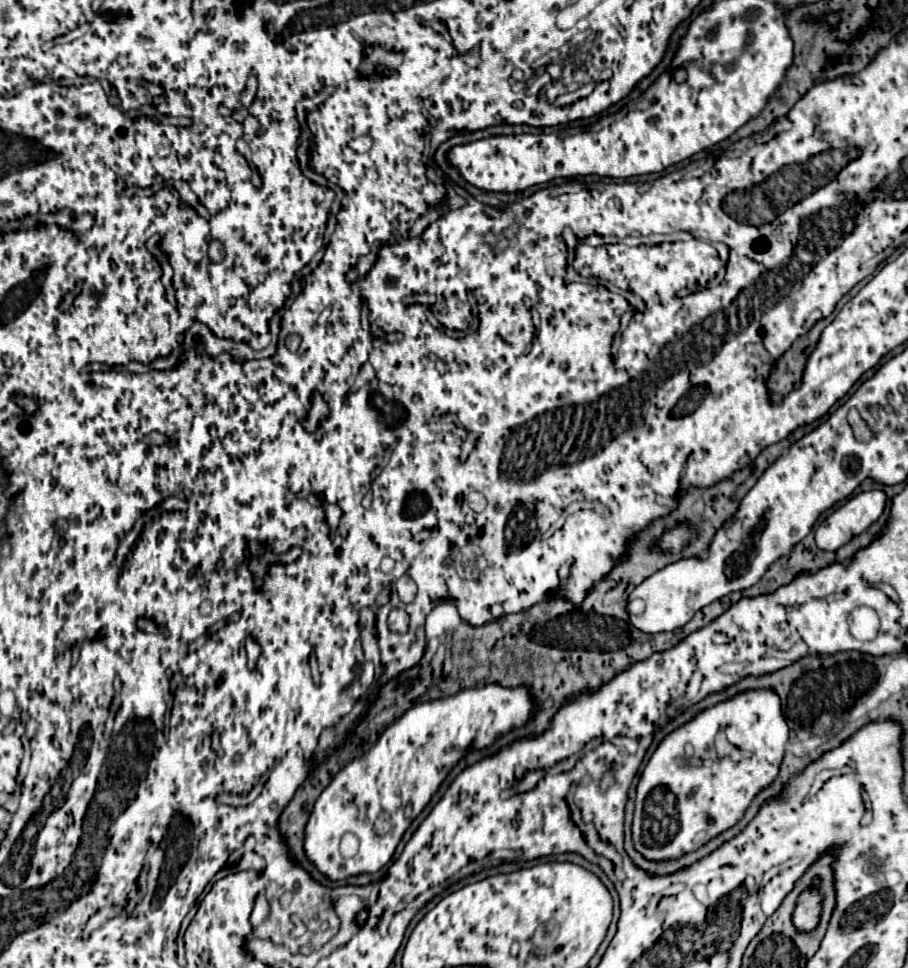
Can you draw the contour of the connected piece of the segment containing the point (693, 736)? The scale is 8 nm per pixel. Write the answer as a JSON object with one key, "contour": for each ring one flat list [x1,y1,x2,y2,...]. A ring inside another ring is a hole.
{"contour":[[768,688,736,694,672,730,648,760,636,788,634,848,648,860,678,858,734,826,744,816,752,798,778,776,778,764,782,762,787,742,788,724,782,714,782,702],[718,726,724,726,730,742,752,752,752,756,742,762,732,762,728,756,718,758,714,750],[686,744,696,750,696,758,702,762,698,768,680,768,676,764,676,756,684,756]]}

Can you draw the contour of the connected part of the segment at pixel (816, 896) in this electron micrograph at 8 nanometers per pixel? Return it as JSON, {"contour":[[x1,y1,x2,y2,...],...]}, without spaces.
{"contour":[[810,886,804,892,800,892,796,908,792,912,792,924,796,926,796,930,804,932,812,932,822,916,822,902,824,896,820,894,818,886]]}

